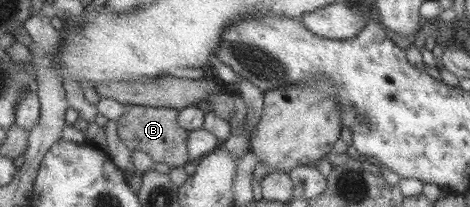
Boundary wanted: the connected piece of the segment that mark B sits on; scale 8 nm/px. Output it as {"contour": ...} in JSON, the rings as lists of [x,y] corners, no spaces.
{"contour":[[[124,104],[122,115],[117,119],[117,136],[128,149],[143,151],[153,162],[168,164],[171,169],[183,166],[190,161],[186,147],[188,131],[177,124],[177,113],[177,109],[164,106]]]}

